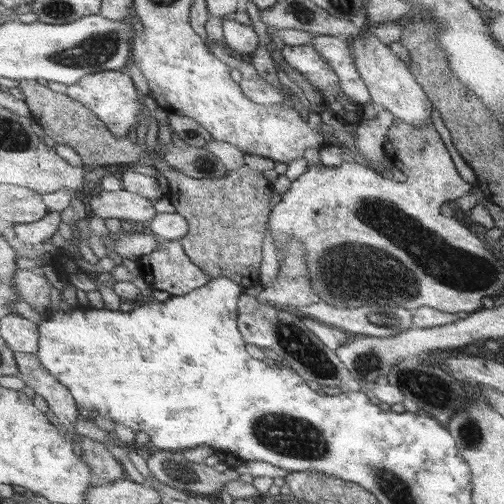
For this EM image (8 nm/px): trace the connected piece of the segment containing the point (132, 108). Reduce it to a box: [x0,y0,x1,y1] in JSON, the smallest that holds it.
[47,70,144,137]

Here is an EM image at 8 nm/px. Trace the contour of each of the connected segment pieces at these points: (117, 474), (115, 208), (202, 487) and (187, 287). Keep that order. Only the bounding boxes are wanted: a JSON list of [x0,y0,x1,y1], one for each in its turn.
[[80,437,125,483],[90,188,158,224],[147,450,239,495],[136,240,211,296]]

